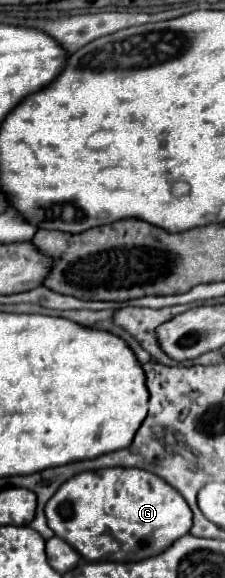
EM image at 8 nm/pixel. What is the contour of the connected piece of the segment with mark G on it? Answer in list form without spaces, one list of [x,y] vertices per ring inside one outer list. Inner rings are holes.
[[[132,467],[86,471],[68,479],[46,503],[46,519],[56,537],[62,537],[86,561],[142,561],[168,549],[192,527],[192,511],[184,497],[154,473]]]

